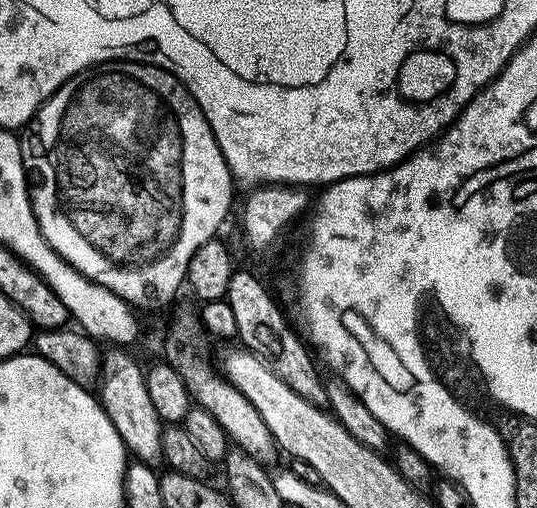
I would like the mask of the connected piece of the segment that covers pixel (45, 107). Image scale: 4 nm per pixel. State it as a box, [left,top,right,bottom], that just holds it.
[21,61,233,307]

